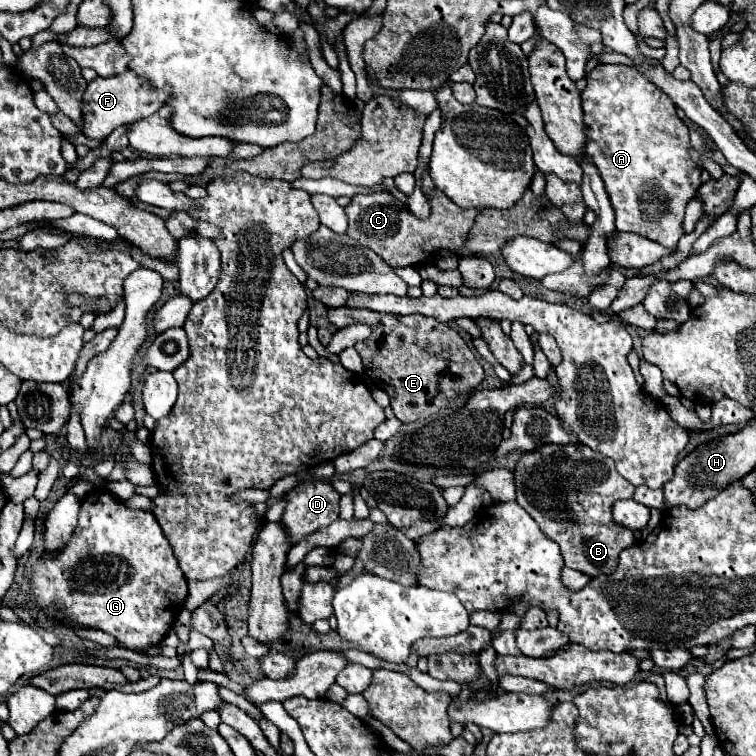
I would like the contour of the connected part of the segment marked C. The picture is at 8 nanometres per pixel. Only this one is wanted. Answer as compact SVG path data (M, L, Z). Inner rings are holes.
M437 188L427 194L427 202L431 206L431 214L421 220L413 212L407 210L407 206L397 200L393 194L357 194L351 198L351 204L345 208L349 216L349 230L347 234L357 240L359 244L375 250L383 260L389 262L391 268L405 268L405 266L421 266L429 264L433 256L439 250L447 250L457 254L459 258L475 256L473 252L465 250L465 240L469 236L469 230L479 214L477 208L463 210L457 204L449 202L445 194L441 194Z

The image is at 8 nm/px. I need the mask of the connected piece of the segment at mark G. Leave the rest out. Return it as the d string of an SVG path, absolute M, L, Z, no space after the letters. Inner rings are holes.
M95 488L81 500L79 524L73 530L71 540L61 550L51 554L43 552L39 556L29 578L29 588L35 606L45 610L61 626L103 630L115 636L121 646L131 650L143 650L161 644L165 634L173 628L173 622L183 608L183 598L187 596L187 580L153 514L125 506L107 488ZM53 604L63 608L63 620L57 618Z

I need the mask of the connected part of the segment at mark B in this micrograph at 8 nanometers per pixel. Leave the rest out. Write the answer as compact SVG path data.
M545 444L533 452L525 452L515 466L515 484L517 484L517 502L527 510L527 514L539 524L541 532L559 544L565 566L579 570L591 578L599 574L611 574L619 564L621 550L635 544L633 530L619 526L611 518L611 506L615 500L631 498L633 484L629 484L615 468L615 462L589 446L581 444Z

